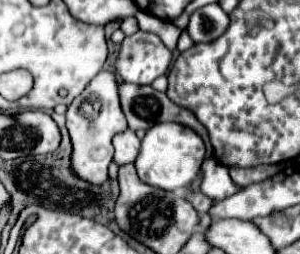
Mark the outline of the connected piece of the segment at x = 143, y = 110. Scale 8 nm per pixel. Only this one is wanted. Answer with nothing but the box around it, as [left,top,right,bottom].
[119,82,214,160]

